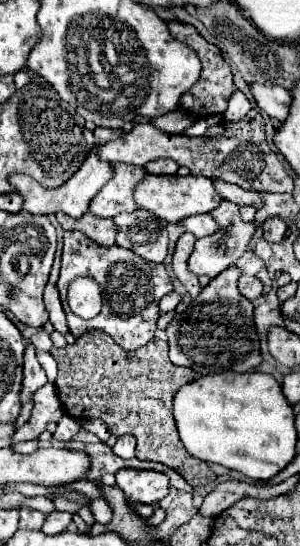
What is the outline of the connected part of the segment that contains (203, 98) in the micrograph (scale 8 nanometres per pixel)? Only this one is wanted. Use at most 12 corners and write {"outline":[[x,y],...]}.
{"outline":[[169,21],[171,35],[203,65],[179,107],[195,119],[223,113],[235,91],[219,47],[193,25]]}

